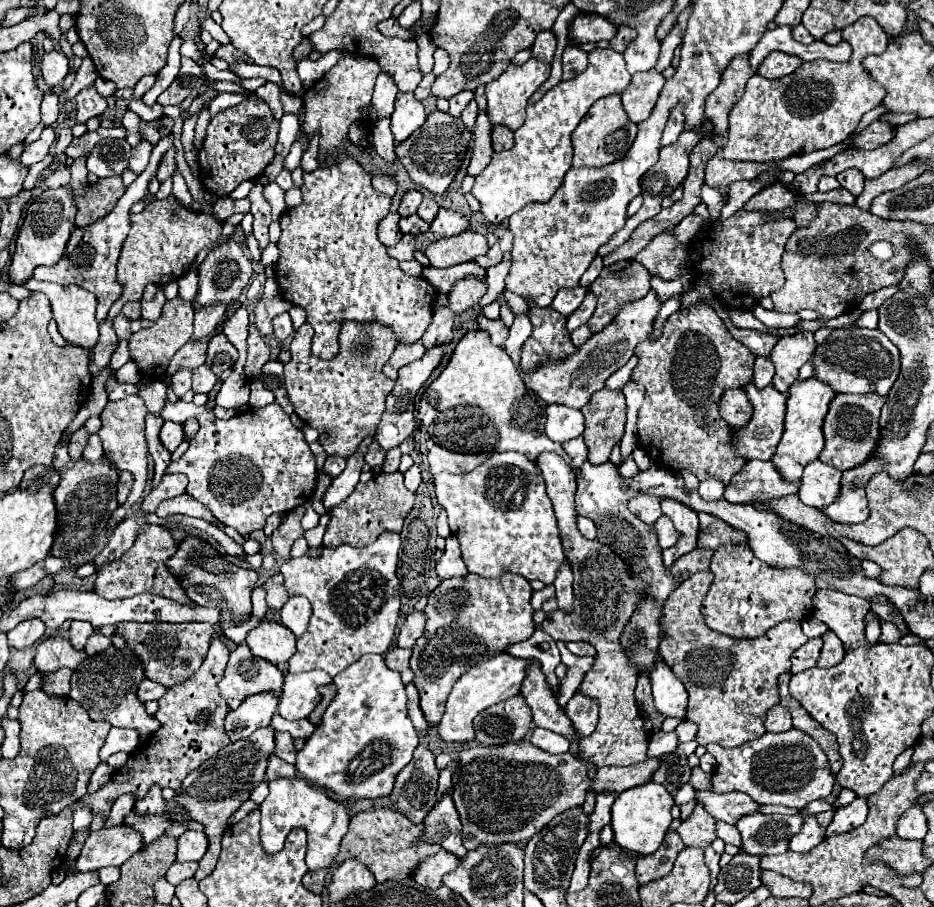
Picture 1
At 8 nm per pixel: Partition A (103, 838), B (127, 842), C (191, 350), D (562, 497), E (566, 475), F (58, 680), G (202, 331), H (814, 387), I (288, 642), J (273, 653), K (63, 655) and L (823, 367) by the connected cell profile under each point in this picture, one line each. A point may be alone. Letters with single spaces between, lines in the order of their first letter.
A B
C
D E
F
G
H
I J
K
L

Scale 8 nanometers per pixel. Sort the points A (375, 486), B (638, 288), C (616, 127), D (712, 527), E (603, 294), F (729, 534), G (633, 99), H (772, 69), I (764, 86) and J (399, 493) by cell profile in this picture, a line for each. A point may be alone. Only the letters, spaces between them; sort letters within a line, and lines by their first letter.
A J
B E
C
D F
G
H
I

